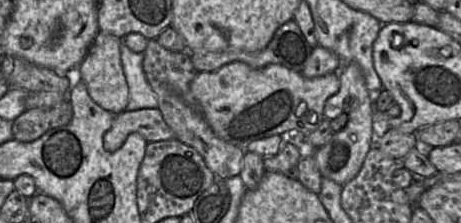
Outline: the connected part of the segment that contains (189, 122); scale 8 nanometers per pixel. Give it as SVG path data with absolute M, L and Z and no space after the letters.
M150 39L144 51L143 70L157 96L157 108L174 132L175 138L193 147L215 176L227 179L239 175L245 149L219 138L208 124L202 107L190 90L190 84L198 73L190 53L171 51L161 46L156 39Z

